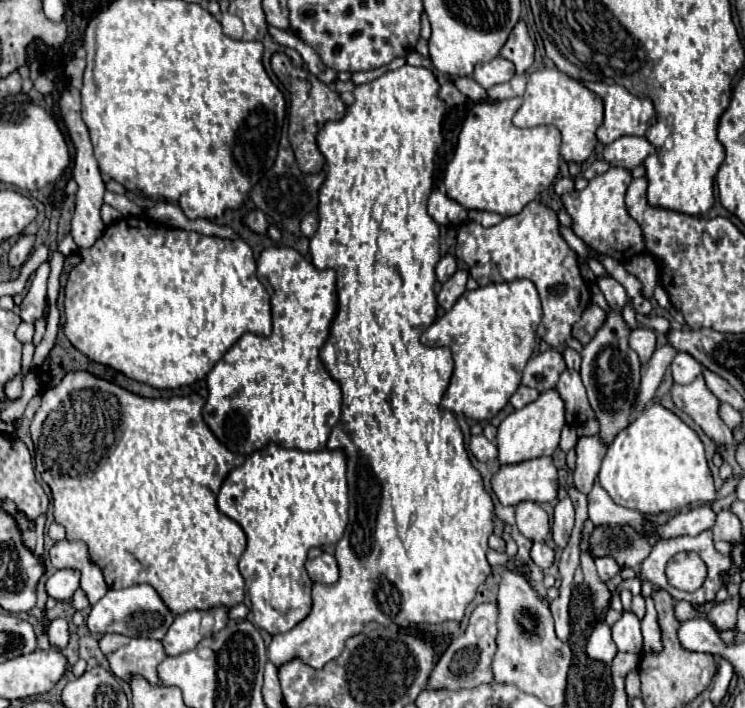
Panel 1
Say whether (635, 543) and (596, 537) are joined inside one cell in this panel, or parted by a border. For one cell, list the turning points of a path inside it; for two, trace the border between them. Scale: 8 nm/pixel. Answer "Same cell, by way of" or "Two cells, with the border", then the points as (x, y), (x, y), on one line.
Same cell, by way of (616, 539)

